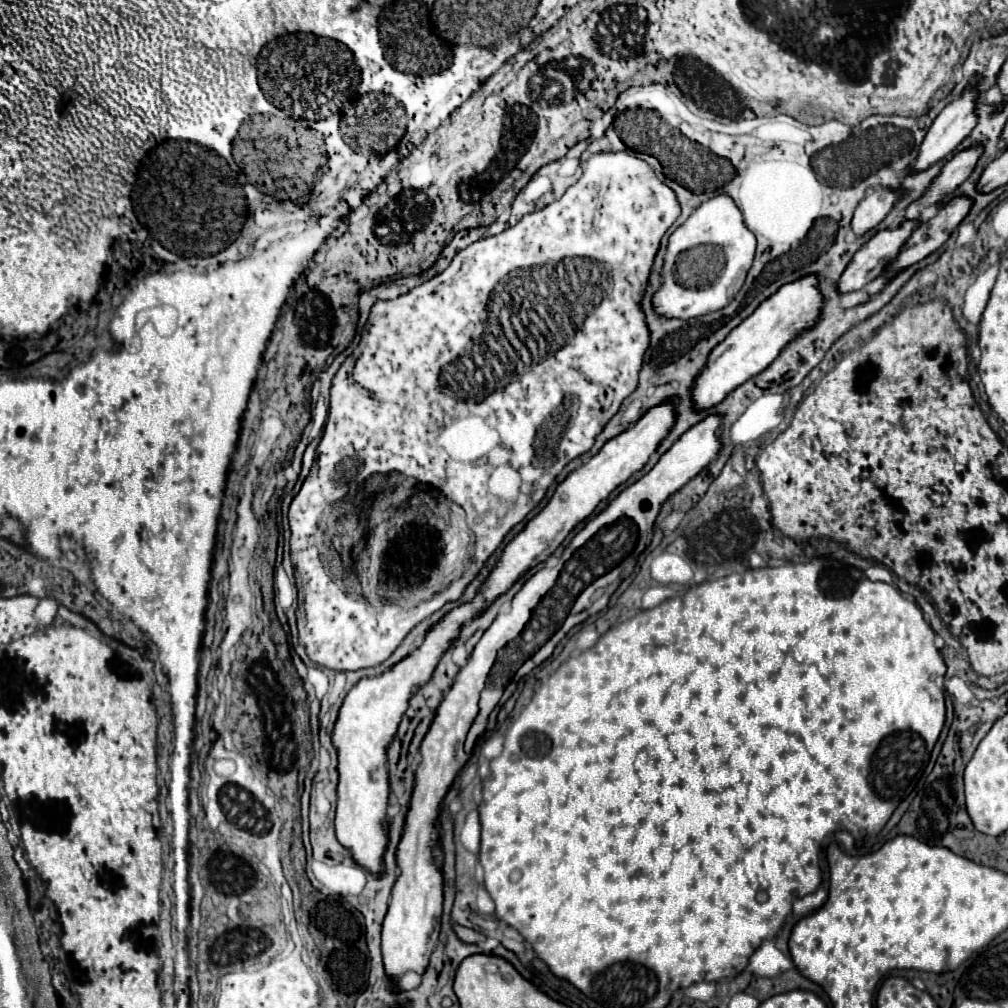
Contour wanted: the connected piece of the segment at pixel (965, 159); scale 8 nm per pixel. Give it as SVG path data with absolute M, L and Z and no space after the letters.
M973 143L971 147L967 149L961 149L957 155L953 155L953 159L943 167L941 175L933 181L931 189L925 193L923 199L911 203L907 207L907 213L905 213L905 219L919 219L921 217L921 211L933 203L937 203L941 199L941 195L945 193L953 193L975 169L977 161L981 159L985 147L983 143Z

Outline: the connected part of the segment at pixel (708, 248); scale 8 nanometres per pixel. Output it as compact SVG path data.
M729 195L711 197L709 201L699 205L689 215L689 219L683 225L679 225L669 237L669 245L667 245L667 253L665 253L665 265L663 265L663 273L661 273L663 275L663 287L653 297L657 311L665 317L691 319L691 317L701 317L709 311L723 309L725 305L731 303L733 295L737 295L737 291L743 287L745 275L749 273L749 267L753 265L755 247L757 247L755 235L745 227L741 209L735 205L735 201Z

